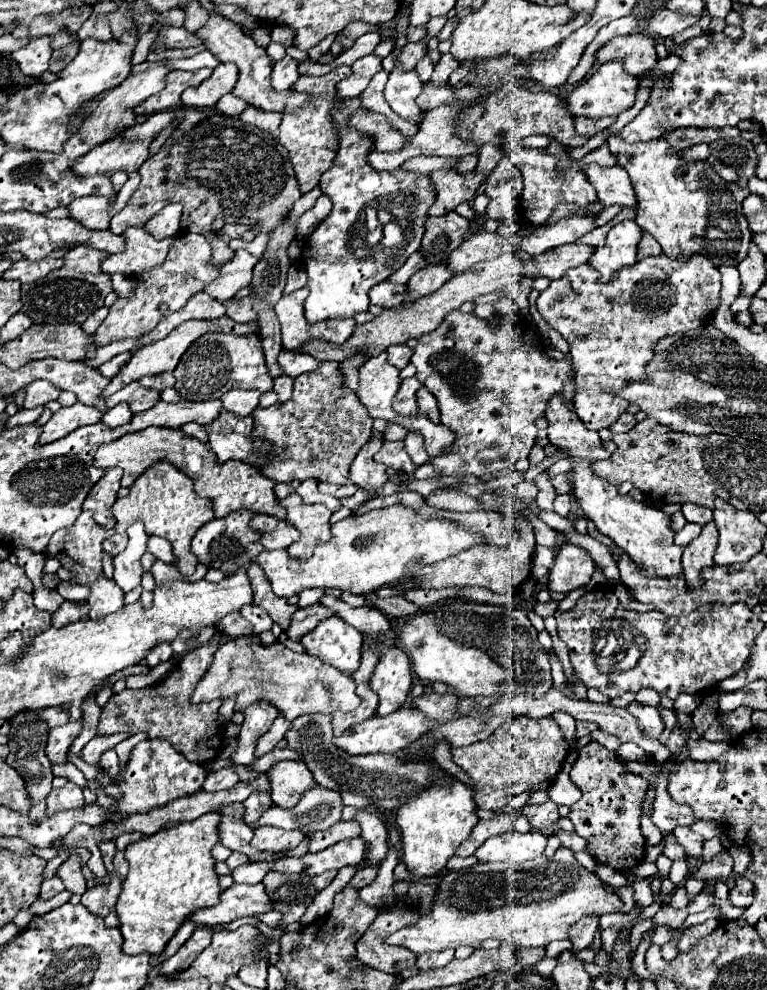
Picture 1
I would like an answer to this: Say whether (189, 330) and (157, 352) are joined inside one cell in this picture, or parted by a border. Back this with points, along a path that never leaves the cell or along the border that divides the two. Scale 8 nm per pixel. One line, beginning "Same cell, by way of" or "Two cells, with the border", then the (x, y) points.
Same cell, by way of (173, 341)

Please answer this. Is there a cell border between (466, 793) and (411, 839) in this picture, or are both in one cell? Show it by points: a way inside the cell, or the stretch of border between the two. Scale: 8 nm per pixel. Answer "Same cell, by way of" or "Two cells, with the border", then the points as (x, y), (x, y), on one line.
Same cell, by way of (441, 819), (412, 840)

